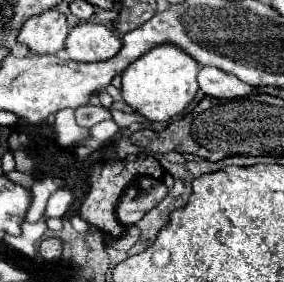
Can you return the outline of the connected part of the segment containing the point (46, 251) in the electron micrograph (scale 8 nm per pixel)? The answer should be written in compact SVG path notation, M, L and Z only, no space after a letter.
M43 239L41 245L37 247L37 251L47 261L59 259L61 257L61 251L63 251L63 241L61 239Z

